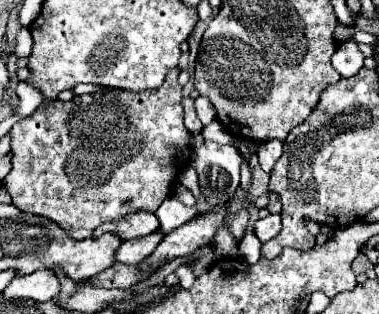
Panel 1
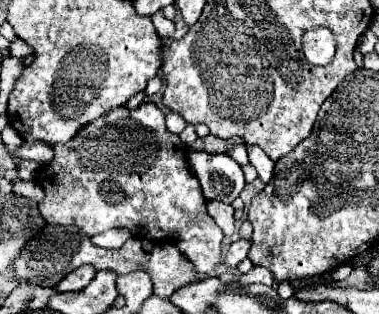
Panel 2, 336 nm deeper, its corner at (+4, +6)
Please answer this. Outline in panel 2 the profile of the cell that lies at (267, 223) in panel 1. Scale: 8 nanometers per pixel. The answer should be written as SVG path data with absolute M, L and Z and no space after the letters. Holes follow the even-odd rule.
M240 238L240 240L232 242L232 246L230 246L230 250L228 250L226 258L224 258L224 264L228 268L236 268L248 256L248 250L250 250L250 242L248 240Z

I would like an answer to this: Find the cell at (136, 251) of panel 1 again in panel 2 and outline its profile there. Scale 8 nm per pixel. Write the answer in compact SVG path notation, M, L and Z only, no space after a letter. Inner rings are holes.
M92 266L76 268L64 280L60 280L56 284L56 290L58 292L78 292L78 290L82 290L82 288L86 288L90 284L90 280L94 278L94 274L96 274L96 270Z

